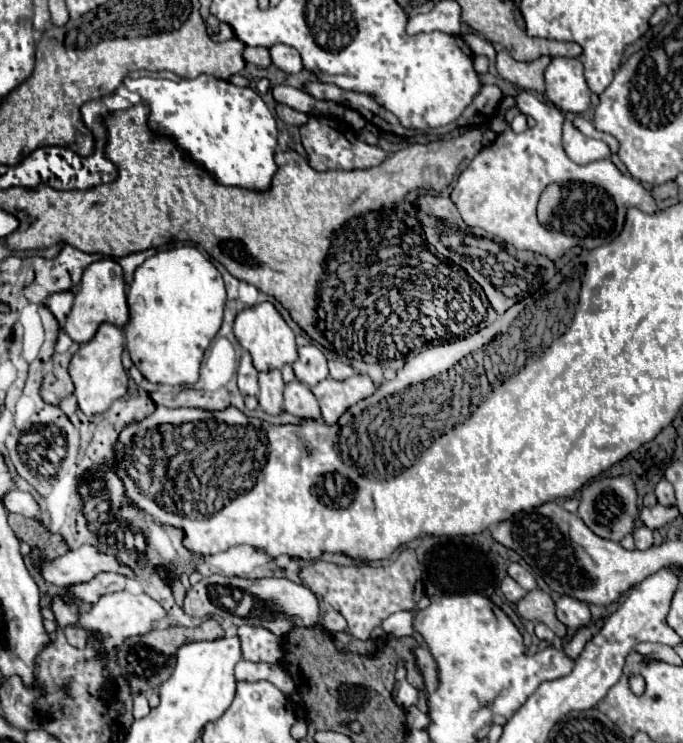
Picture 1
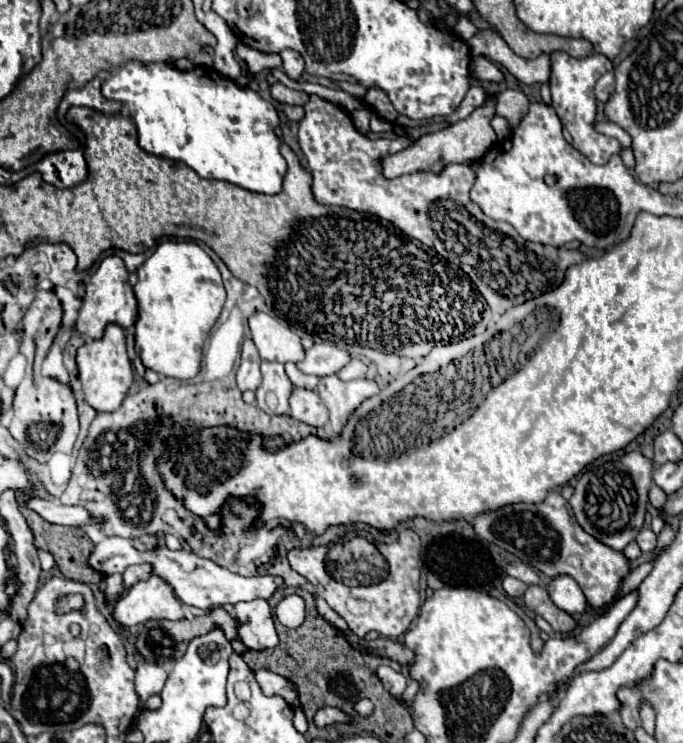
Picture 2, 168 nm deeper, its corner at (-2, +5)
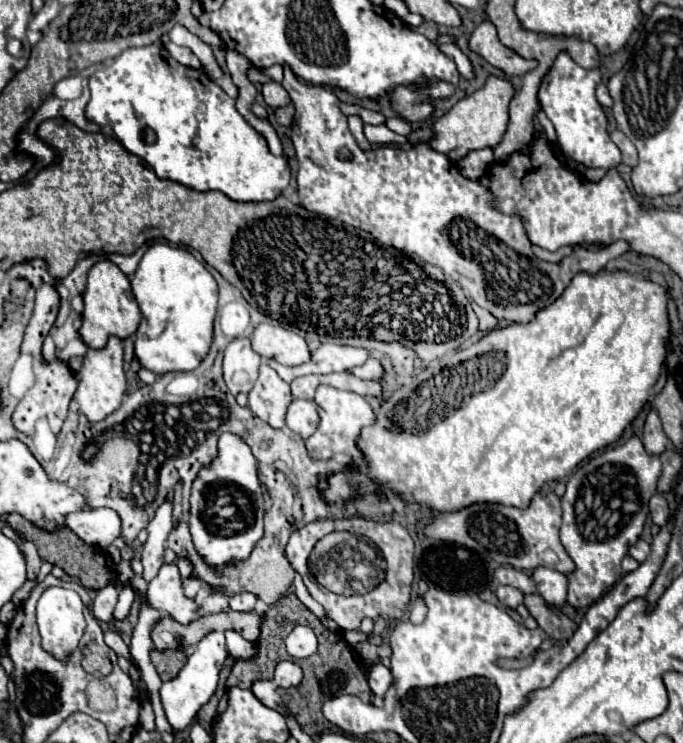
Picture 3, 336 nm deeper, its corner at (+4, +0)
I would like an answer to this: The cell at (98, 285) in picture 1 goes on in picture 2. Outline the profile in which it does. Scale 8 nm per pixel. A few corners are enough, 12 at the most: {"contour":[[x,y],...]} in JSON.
{"contour":[[104,258],[86,284],[76,330],[102,338],[128,328],[138,306],[128,270]]}

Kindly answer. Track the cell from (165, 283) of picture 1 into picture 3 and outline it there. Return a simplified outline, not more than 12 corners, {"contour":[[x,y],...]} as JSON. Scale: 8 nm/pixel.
{"contour":[[154,243],[132,275],[136,357],[196,369],[218,285],[186,249]]}

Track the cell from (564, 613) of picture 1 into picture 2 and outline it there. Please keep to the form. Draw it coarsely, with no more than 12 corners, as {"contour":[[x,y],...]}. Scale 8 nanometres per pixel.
{"contour":[[570,576],[552,578],[552,602],[568,614],[586,610],[586,596]]}

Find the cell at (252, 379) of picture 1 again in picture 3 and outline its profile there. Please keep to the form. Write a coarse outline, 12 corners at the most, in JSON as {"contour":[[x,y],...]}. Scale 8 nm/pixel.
{"contour":[[248,337],[224,351],[224,381],[232,395],[248,393],[262,357]]}

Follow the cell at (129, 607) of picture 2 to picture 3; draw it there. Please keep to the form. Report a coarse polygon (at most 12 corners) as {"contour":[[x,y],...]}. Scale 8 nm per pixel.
{"contour":[[164,563],[148,583],[152,607],[182,625],[198,617],[178,565]]}

